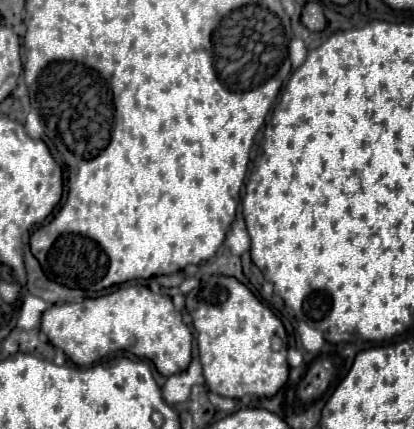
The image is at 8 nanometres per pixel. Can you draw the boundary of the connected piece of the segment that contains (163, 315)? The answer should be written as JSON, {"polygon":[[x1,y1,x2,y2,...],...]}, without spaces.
{"polygon":[[141,284,119,286,105,296,85,298,79,304,53,304,43,312,41,330,77,366,91,366,117,350,129,350,139,358,151,360,163,376,179,374,191,362,193,336,183,324,179,310,175,310,169,296,155,294]]}

